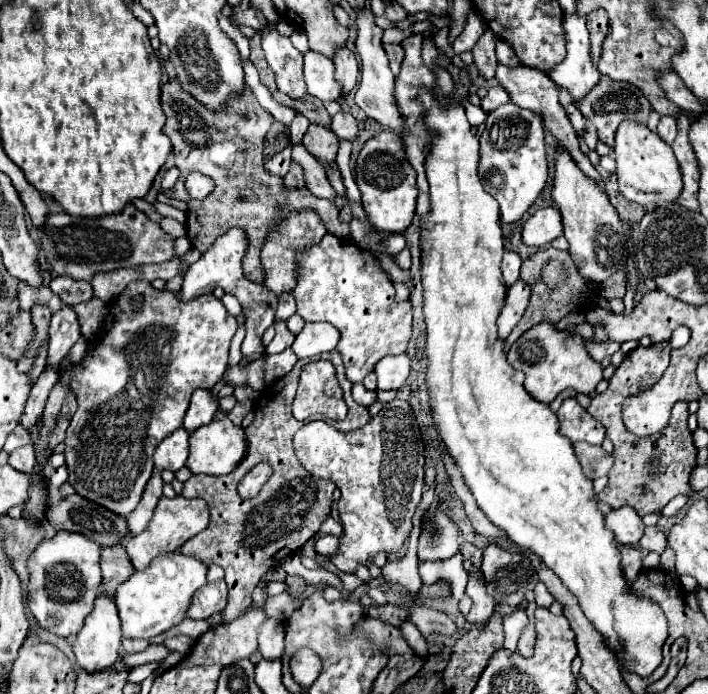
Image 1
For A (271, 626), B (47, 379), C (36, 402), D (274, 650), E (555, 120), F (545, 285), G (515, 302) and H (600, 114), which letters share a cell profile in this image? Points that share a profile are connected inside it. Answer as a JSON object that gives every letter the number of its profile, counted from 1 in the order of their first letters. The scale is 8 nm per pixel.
{"A":1,"B":2,"C":2,"D":1,"E":3,"F":4,"G":5,"H":6}

